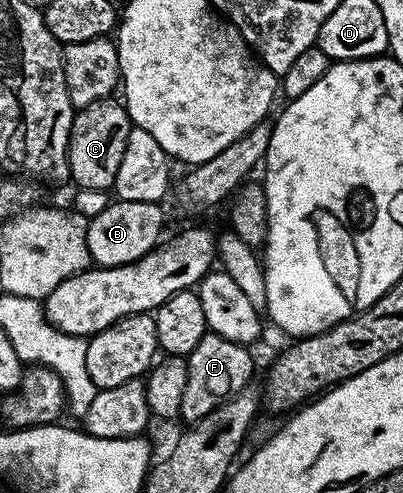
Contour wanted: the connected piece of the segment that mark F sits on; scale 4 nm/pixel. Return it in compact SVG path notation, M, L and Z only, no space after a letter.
M207 332L196 344L196 348L186 358L188 384L184 384L184 400L180 402L180 418L186 424L198 422L208 412L220 408L239 394L244 387L251 385L254 374L254 358L241 342L224 340L224 336Z

